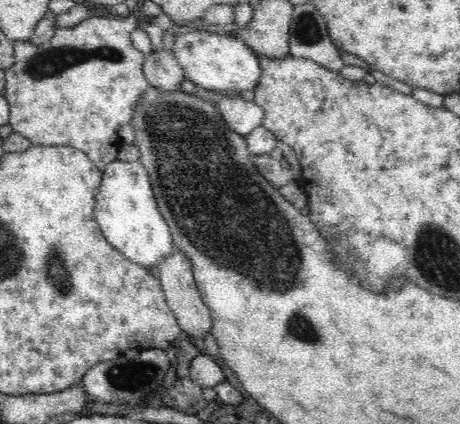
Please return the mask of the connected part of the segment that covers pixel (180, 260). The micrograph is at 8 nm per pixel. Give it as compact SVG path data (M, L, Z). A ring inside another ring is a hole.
M174 248L174 252L168 258L160 260L157 267L159 281L167 303L172 314L176 317L183 335L189 336L192 340L198 340L204 339L205 334L211 334L213 332L212 317L200 296L189 258Z

